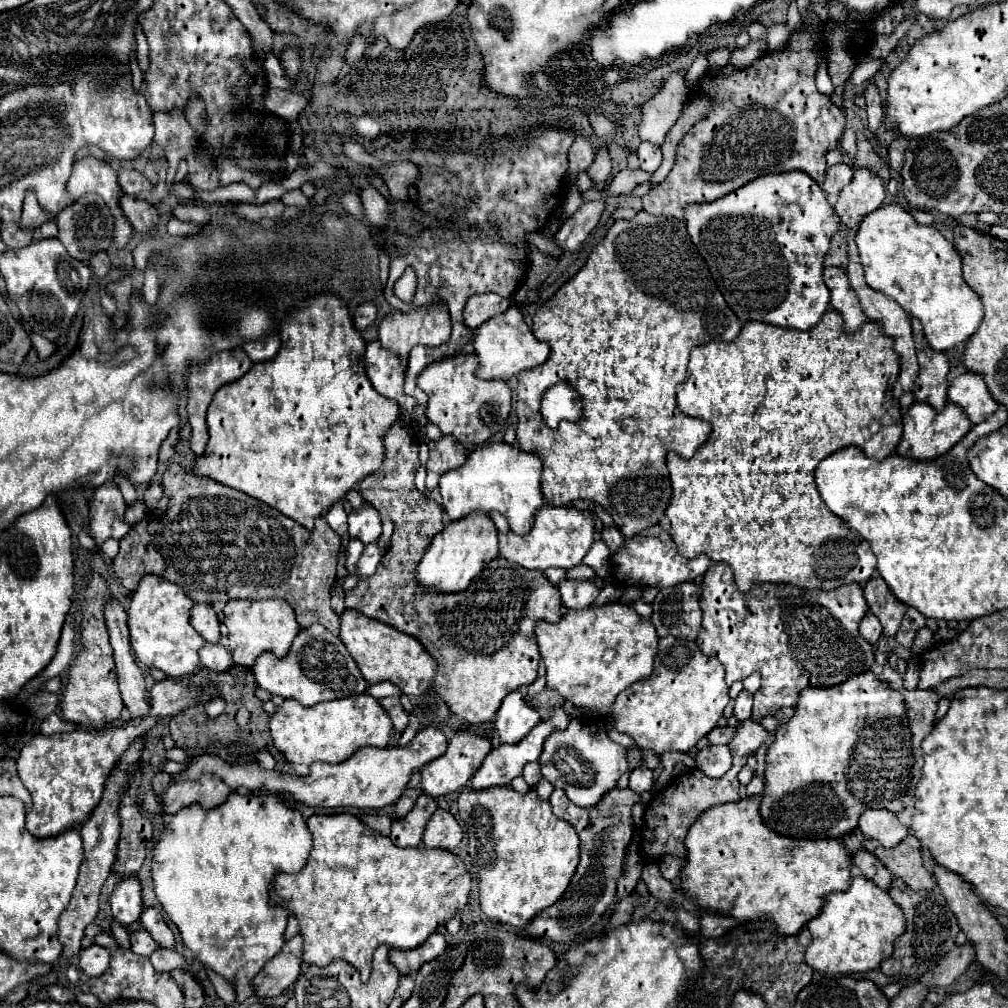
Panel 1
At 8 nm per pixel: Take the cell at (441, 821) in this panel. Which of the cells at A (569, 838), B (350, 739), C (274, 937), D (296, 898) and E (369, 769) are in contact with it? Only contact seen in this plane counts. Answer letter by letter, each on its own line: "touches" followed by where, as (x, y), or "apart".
A: touches (462, 827)
B: apart
C: apart
D: touches (438, 847)
E: apart

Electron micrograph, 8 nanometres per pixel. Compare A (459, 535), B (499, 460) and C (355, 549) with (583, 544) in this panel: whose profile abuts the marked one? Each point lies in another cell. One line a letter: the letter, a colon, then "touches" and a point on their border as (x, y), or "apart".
A: touches (497, 532)
B: touches (508, 524)
C: apart

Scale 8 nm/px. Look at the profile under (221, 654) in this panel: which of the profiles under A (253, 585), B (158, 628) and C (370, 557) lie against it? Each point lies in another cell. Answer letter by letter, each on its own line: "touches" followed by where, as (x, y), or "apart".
A: apart
B: touches (199, 655)
C: apart

